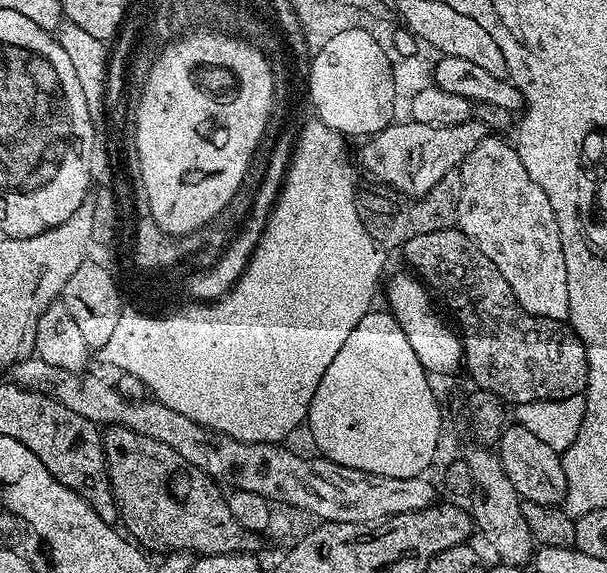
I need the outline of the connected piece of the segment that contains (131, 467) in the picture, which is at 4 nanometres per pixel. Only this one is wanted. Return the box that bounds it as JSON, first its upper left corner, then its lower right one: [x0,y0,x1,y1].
[102,426,265,556]

